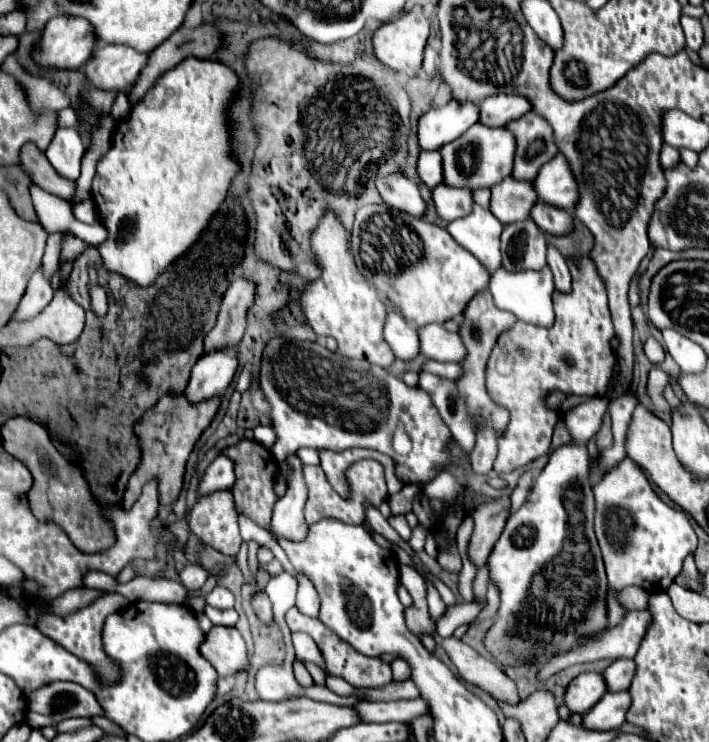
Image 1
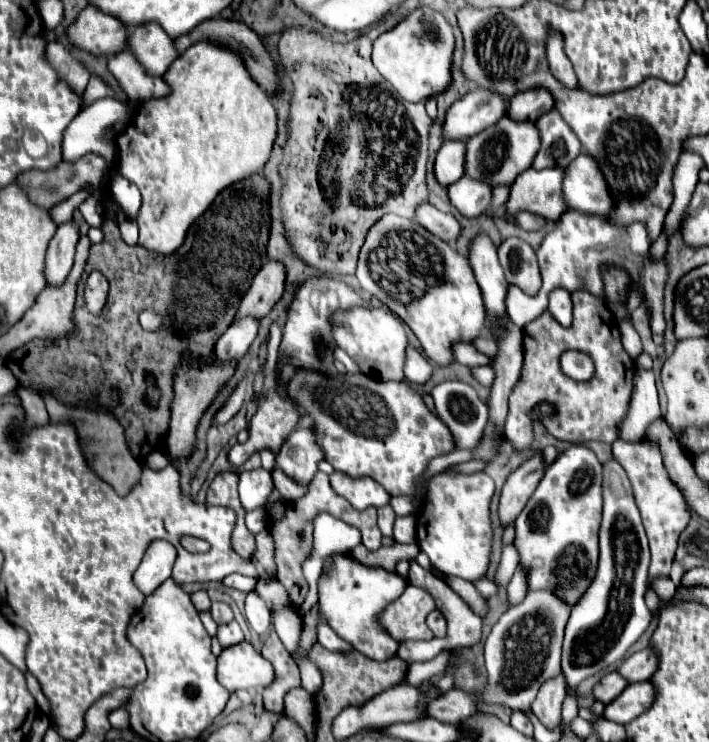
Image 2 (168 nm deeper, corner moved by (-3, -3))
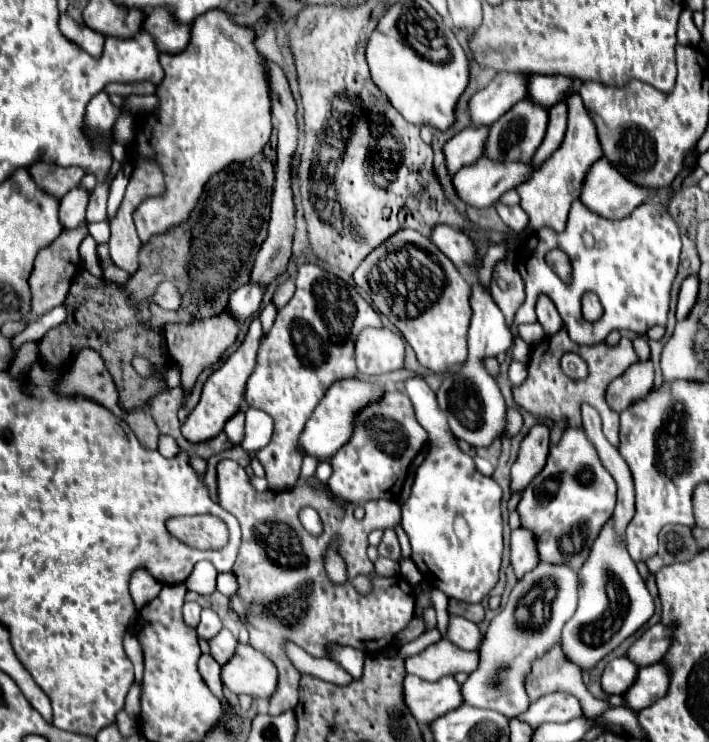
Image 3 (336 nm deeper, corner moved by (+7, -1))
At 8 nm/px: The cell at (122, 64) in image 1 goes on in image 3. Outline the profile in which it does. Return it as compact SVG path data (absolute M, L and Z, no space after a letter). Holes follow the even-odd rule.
M154 8L144 16L142 30L148 32L160 54L178 54L188 46L190 40L190 26L176 24L172 14L166 8Z

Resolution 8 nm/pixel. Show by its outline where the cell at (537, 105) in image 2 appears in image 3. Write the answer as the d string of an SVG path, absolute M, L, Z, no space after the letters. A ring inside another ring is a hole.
M532 74L528 78L528 96L534 104L540 104L542 108L550 108L556 102L562 102L564 96L574 88L572 78L566 76L542 76Z

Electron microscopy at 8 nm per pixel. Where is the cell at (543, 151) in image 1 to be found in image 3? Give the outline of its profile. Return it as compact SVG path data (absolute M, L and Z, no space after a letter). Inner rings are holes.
M554 104L552 108L548 108L548 128L546 128L546 136L540 144L540 148L536 150L534 158L532 158L532 166L540 166L544 160L548 160L552 156L552 152L556 148L560 148L562 140L566 134L566 104Z

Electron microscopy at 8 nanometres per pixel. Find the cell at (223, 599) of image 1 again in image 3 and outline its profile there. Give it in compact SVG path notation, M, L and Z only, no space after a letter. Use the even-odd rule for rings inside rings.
M204 608L202 610L202 620L200 620L198 628L196 628L198 636L202 636L204 640L210 640L212 636L216 636L216 632L220 632L220 628L222 628L222 622L220 622L218 614L214 610L210 610L210 608Z

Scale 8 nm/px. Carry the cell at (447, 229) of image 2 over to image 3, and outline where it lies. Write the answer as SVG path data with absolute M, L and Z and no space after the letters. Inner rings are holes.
M436 224L432 228L430 240L444 252L450 256L450 260L460 266L460 264L468 264L474 260L476 256L476 248L470 242L470 238L462 232L462 230L454 230L448 224Z

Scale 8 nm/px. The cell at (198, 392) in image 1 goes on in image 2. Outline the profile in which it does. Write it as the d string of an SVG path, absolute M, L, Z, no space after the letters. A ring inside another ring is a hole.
M248 316L248 318L242 318L242 320L234 320L228 330L218 338L216 346L214 346L214 352L216 356L224 362L224 360L240 360L246 350L250 348L250 344L254 342L258 334L258 320Z

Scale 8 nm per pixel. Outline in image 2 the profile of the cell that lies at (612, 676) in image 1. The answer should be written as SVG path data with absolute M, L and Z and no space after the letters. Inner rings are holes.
M650 646L628 656L622 666L618 668L618 672L628 680L628 682L644 682L650 680L654 670L658 668L658 654L656 650L652 650Z

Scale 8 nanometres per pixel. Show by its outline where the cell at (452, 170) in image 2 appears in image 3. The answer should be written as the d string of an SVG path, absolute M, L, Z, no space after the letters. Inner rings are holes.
M464 128L456 136L452 136L444 144L444 160L446 168L452 174L456 174L460 168L474 164L482 152L484 152L484 136L488 134L488 128Z

